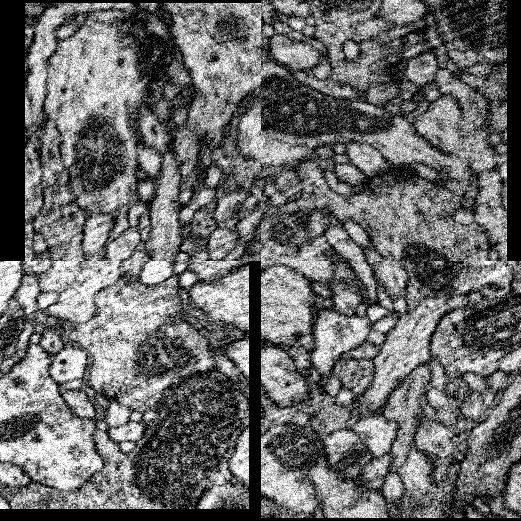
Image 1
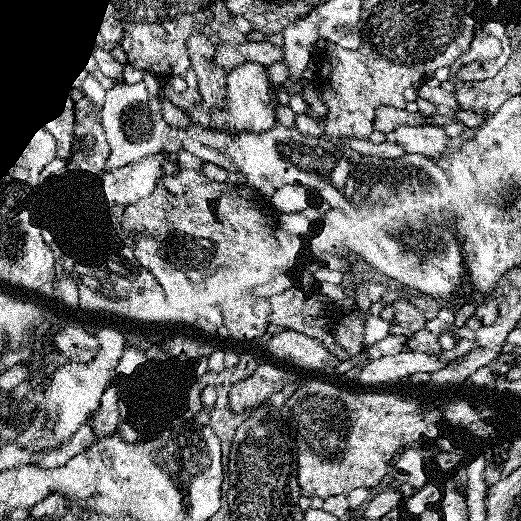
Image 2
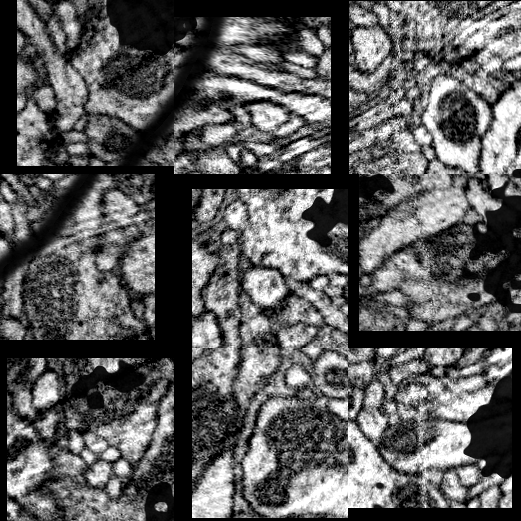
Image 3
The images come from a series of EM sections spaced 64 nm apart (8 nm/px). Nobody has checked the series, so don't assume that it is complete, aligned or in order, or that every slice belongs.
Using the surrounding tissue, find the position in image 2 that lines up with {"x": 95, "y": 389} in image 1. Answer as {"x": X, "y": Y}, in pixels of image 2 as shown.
{"x": 370, "y": 480}

